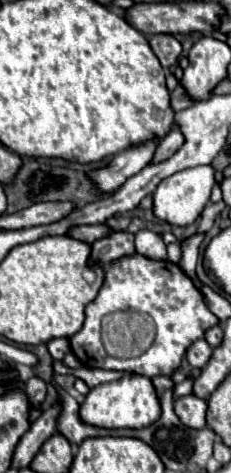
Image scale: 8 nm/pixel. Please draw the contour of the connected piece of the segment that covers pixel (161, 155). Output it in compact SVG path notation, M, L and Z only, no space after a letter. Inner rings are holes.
M172 128L172 130L160 140L160 144L156 146L156 152L154 152L150 164L158 164L158 162L168 160L168 158L182 146L182 142L184 142L184 136L182 136L176 128Z

